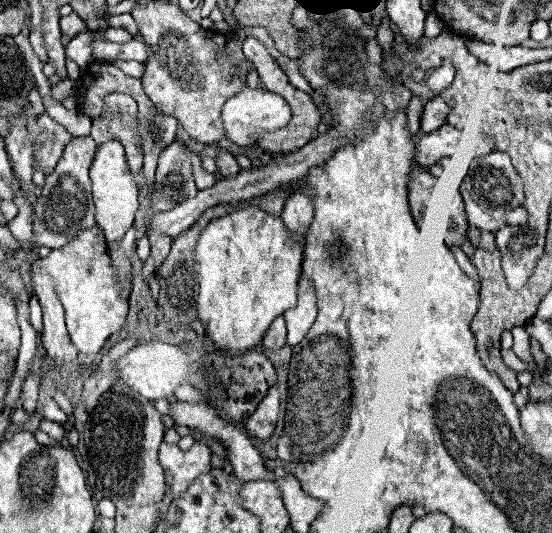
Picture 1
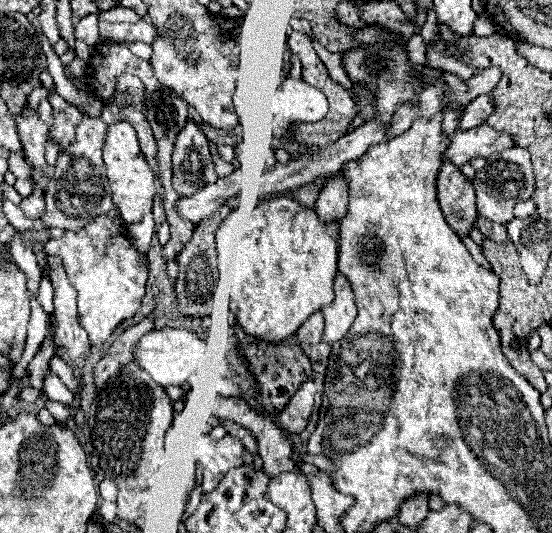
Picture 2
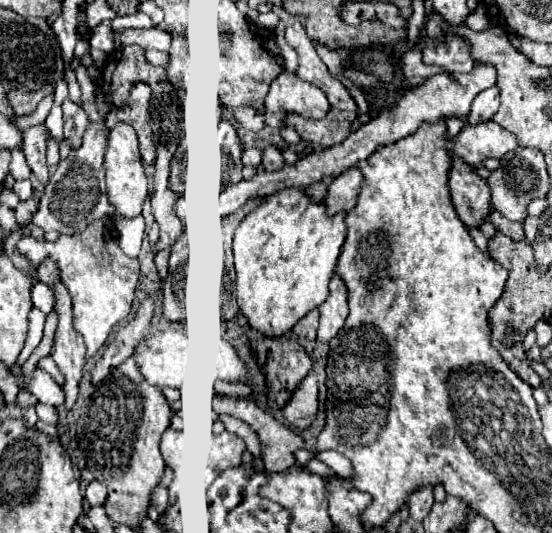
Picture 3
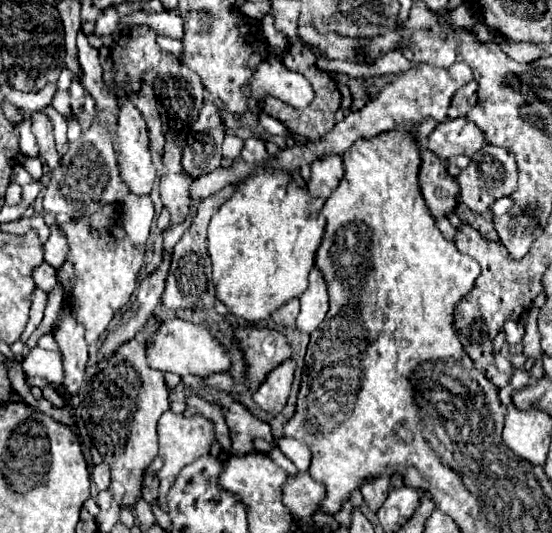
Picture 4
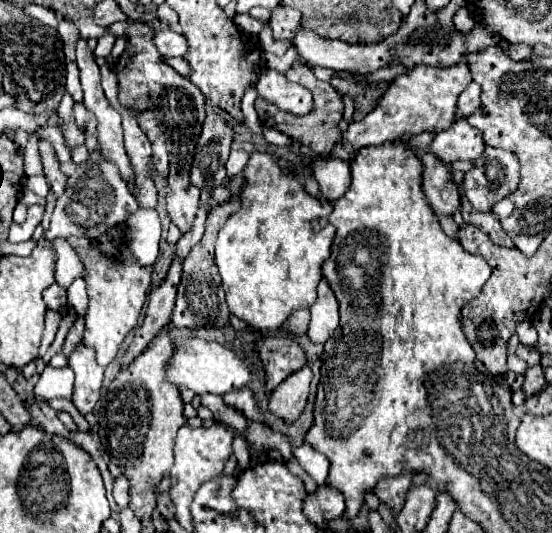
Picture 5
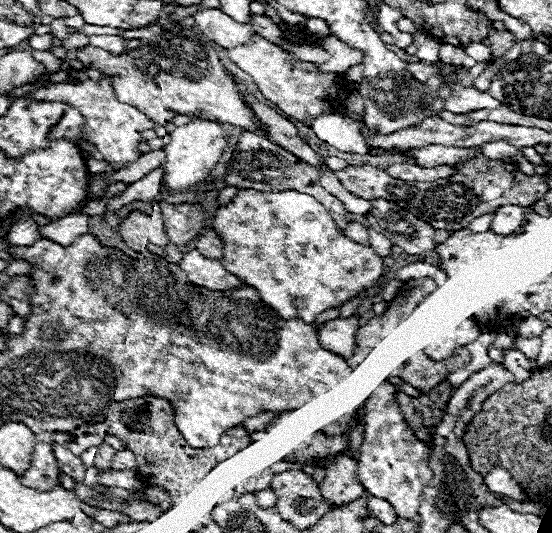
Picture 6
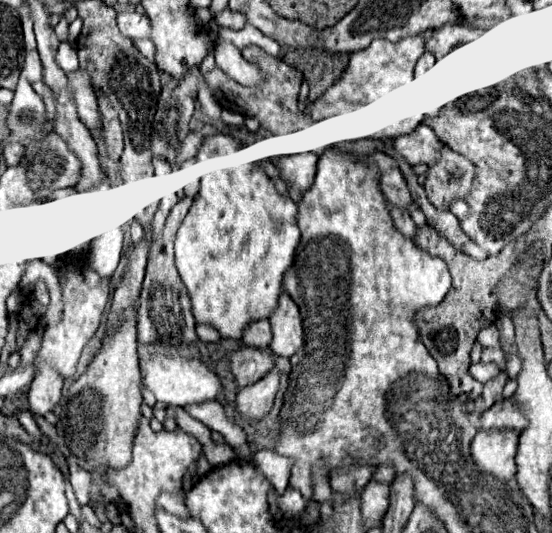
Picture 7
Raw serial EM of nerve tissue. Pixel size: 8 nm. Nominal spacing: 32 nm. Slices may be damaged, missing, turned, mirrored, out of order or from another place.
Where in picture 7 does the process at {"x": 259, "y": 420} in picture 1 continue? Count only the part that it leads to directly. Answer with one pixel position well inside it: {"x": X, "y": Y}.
{"x": 255, "y": 402}

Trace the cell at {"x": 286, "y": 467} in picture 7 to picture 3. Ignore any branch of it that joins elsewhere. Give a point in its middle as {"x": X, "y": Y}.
{"x": 341, "y": 465}

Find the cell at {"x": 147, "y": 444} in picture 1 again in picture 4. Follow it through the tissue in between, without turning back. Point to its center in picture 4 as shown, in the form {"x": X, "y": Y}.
{"x": 122, "y": 409}

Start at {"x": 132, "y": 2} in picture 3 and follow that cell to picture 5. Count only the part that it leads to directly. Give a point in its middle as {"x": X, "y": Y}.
{"x": 136, "y": 11}

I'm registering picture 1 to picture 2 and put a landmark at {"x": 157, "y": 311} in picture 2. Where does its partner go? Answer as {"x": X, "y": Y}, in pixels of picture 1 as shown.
{"x": 141, "y": 326}

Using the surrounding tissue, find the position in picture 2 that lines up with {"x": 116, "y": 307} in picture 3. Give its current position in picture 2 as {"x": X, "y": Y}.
{"x": 122, "y": 305}

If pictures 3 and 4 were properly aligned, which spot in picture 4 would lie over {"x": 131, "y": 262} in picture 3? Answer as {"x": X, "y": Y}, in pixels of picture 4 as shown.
{"x": 138, "y": 245}

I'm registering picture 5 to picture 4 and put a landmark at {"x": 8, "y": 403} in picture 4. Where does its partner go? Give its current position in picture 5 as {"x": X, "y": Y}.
{"x": 24, "y": 425}

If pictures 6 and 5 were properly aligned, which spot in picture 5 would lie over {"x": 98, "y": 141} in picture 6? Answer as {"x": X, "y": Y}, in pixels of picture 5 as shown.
{"x": 218, "y": 466}

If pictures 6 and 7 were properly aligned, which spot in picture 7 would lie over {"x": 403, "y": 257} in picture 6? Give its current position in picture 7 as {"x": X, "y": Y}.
{"x": 198, "y": 114}

